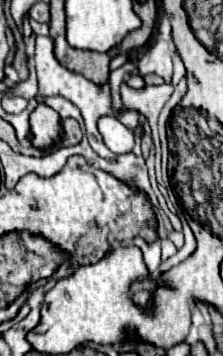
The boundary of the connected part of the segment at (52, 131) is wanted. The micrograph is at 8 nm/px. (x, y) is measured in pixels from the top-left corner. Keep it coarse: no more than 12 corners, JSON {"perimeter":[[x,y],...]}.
{"perimeter":[[46,103],[32,111],[32,145],[46,149],[62,137],[60,115]]}

